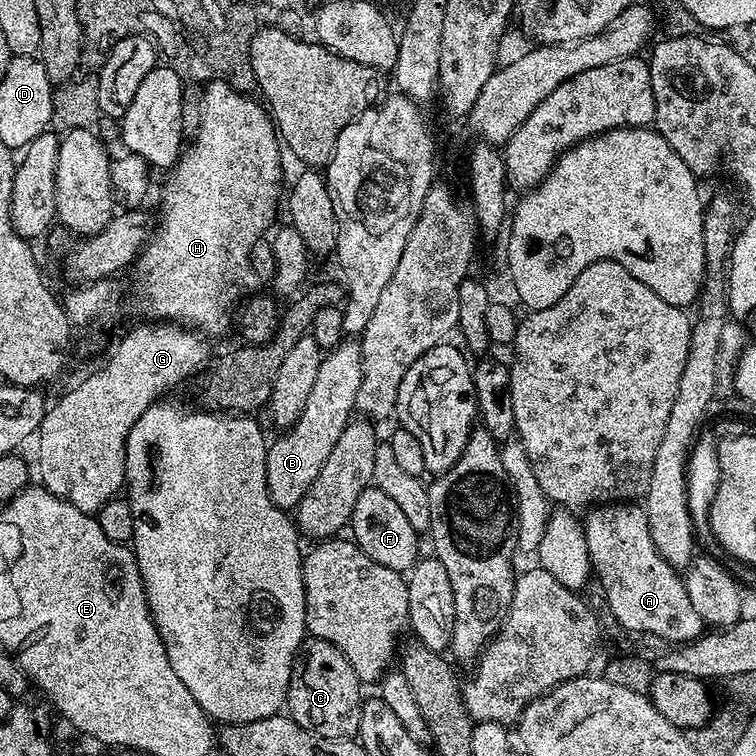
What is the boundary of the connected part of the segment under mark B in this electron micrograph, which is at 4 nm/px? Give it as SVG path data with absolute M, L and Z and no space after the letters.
M345 339L321 359L314 386L306 398L306 406L302 406L302 414L291 428L281 431L280 437L268 444L264 473L268 483L268 497L275 507L295 509L306 490L310 490L314 478L318 478L318 470L322 470L322 462L330 458L334 442L338 442L342 430L353 415L361 382L360 346L355 339Z

